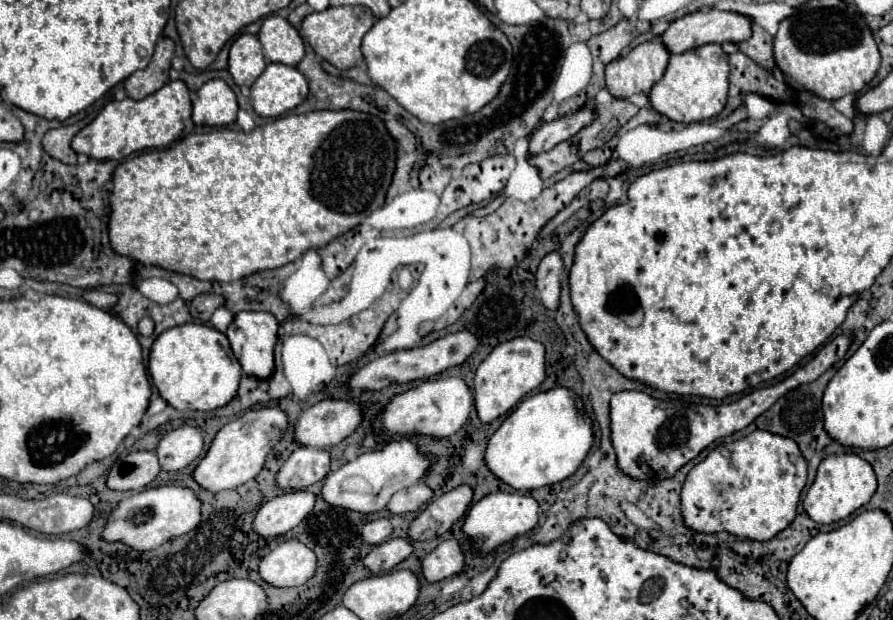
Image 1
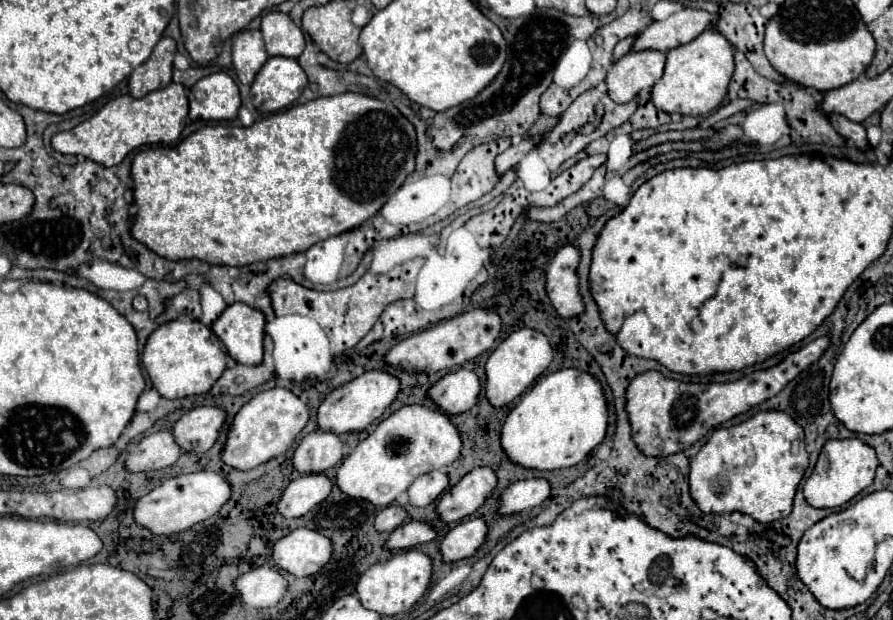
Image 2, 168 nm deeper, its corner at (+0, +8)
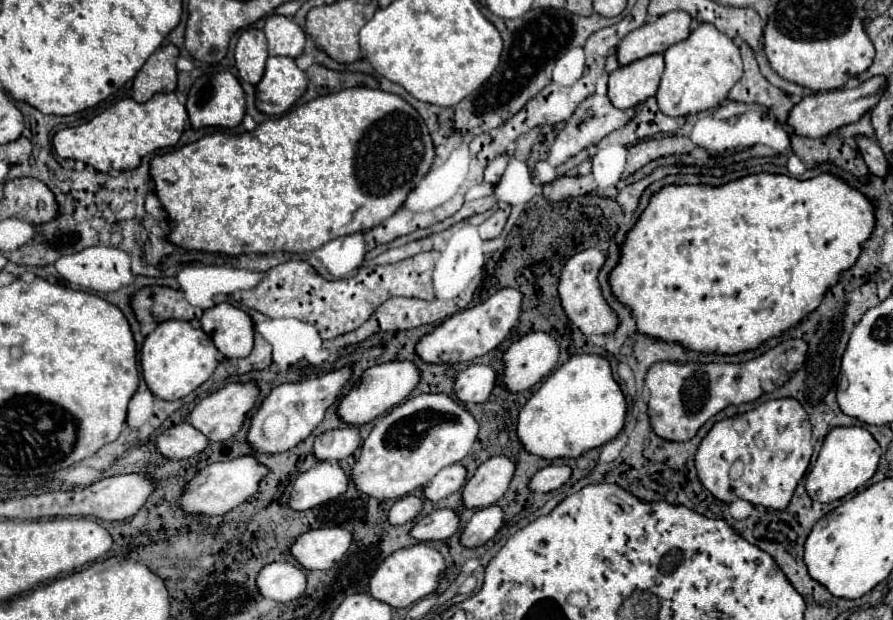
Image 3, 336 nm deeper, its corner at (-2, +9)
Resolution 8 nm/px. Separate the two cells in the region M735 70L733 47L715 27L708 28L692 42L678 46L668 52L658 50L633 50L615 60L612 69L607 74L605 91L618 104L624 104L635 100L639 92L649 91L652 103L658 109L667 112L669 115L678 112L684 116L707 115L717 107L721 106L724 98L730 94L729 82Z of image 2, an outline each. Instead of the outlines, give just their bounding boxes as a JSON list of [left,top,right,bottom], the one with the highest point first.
[[651,27,735,116],[605,50,665,104]]

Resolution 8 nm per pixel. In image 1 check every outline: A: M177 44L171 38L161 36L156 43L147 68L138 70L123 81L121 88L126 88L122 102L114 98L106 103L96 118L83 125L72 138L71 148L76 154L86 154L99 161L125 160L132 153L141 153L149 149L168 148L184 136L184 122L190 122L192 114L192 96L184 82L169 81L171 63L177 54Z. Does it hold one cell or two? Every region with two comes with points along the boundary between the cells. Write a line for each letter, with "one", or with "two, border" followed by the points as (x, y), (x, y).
A: two, border (169, 81), (142, 98), (133, 99), (126, 95), (124, 96)

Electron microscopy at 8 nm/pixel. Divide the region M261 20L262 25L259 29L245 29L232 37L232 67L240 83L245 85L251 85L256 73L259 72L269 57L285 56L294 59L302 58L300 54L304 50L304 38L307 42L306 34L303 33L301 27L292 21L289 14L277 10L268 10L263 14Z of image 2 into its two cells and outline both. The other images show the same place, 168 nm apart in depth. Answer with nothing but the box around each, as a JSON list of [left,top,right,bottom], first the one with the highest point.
[[259,10,307,59],[232,29,269,85]]

